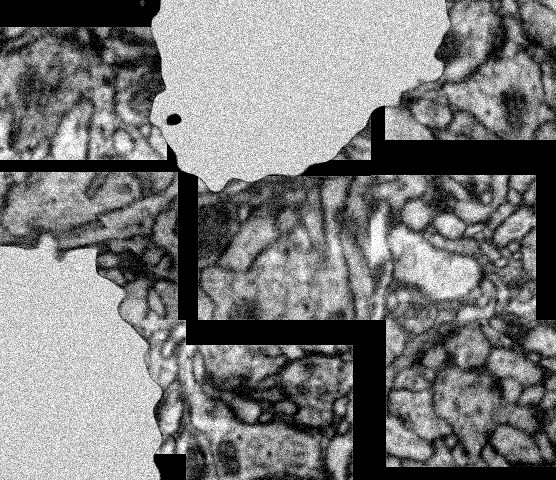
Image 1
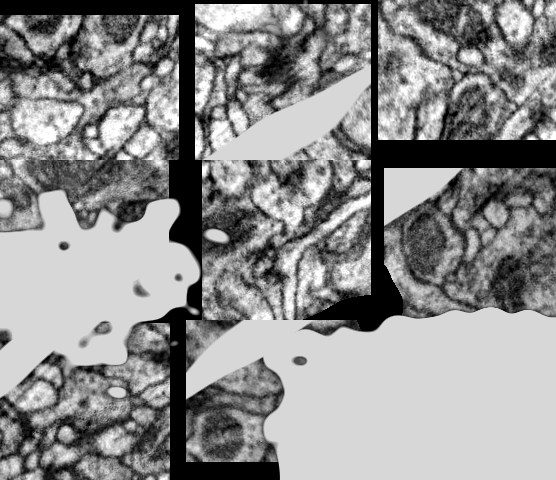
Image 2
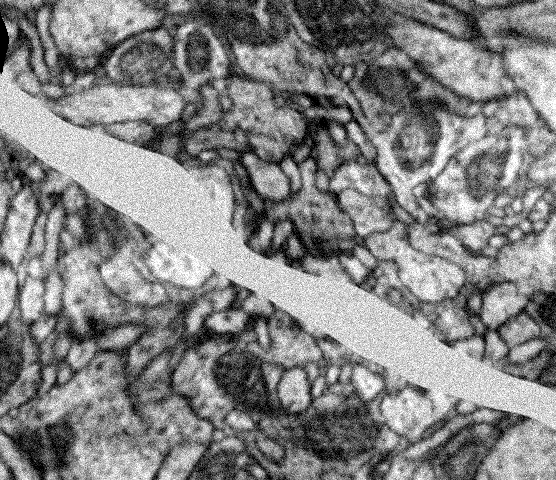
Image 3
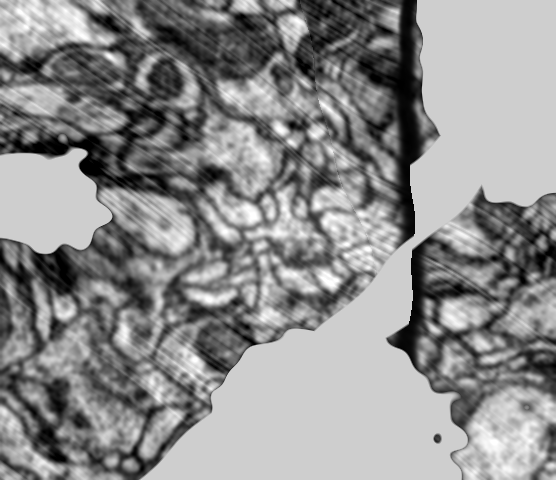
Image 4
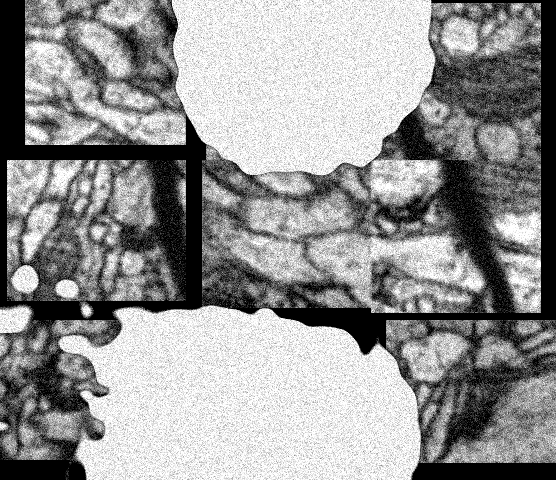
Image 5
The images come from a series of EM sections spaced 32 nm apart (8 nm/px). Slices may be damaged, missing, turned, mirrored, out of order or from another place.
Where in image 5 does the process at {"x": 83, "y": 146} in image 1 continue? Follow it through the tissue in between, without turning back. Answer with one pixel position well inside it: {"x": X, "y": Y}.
{"x": 461, "y": 36}

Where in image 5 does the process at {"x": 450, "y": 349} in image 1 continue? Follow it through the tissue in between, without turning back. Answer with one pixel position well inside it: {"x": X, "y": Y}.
{"x": 65, "y": 425}

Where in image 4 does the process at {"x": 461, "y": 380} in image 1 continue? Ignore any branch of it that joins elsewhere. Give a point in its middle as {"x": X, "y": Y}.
{"x": 298, "y": 242}

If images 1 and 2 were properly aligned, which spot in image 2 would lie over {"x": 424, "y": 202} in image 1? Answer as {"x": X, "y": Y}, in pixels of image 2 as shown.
{"x": 290, "y": 60}

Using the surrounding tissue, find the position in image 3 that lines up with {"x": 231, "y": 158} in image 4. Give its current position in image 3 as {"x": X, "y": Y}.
{"x": 255, "y": 122}

